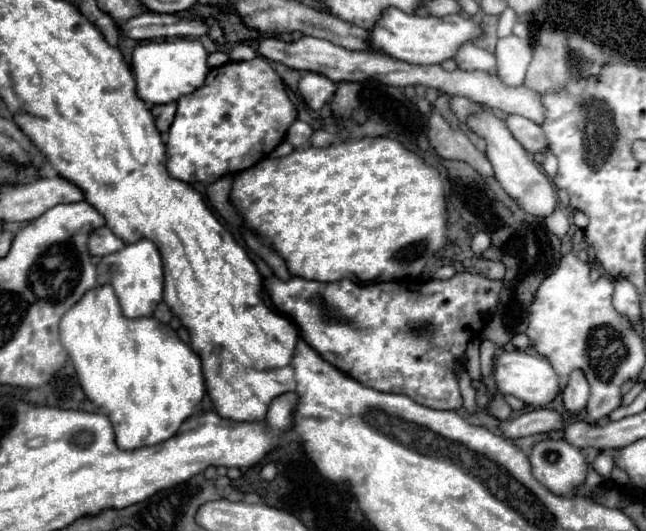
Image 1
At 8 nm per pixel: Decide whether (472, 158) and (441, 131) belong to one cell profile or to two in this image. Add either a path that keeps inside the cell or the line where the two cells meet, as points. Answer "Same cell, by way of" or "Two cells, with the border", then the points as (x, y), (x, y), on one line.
Same cell, by way of (455, 146)

